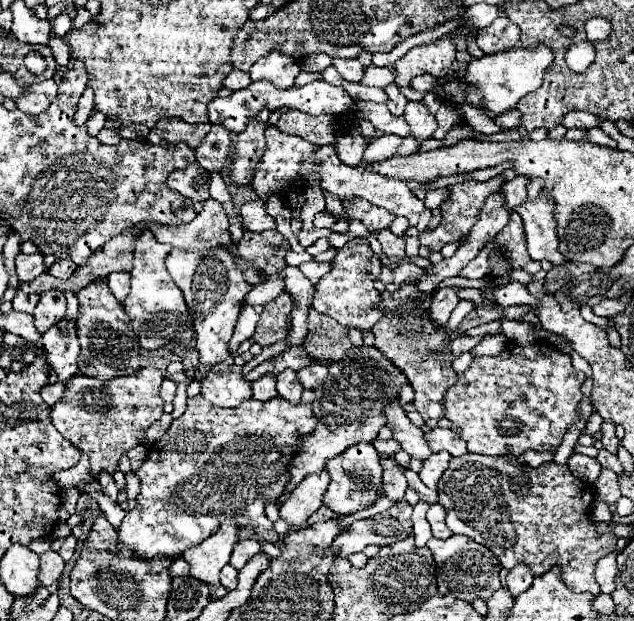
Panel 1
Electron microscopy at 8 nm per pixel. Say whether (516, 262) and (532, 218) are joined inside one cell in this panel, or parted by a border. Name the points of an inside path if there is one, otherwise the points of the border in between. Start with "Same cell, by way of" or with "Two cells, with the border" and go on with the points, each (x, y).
Two cells, with the border (513, 211), (515, 211), (522, 218), (522, 223), (524, 224), (524, 231), (526, 234), (526, 245), (530, 257), (532, 258), (532, 261)

